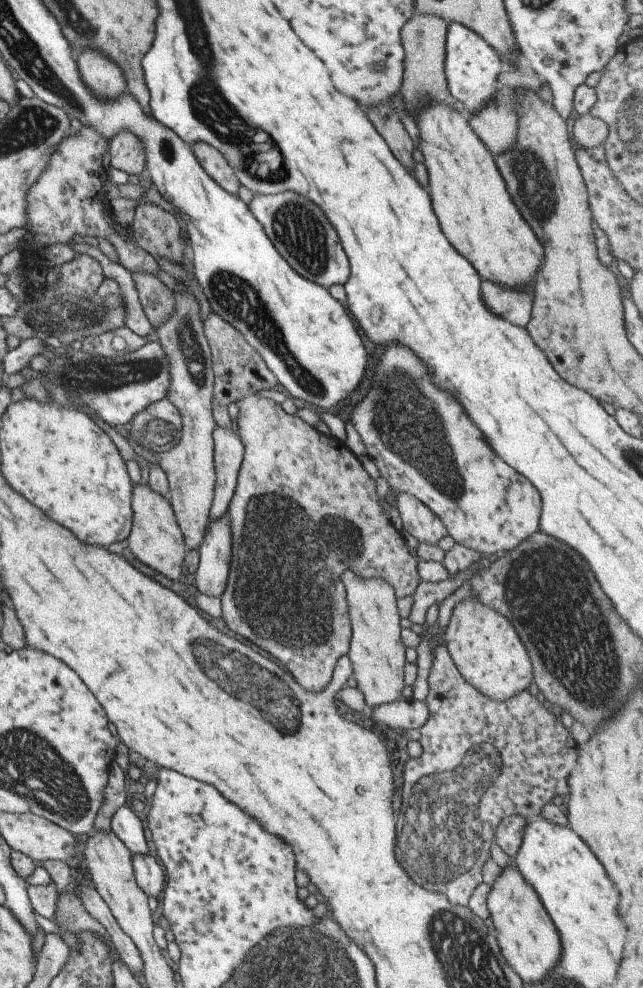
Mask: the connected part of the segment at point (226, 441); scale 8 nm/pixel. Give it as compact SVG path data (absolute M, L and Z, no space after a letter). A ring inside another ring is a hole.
M215 426L213 430L213 455L215 460L216 482L213 503L209 510L209 524L218 517L221 517L228 510L235 491L235 486L237 485L237 476L239 475L244 453L245 446L240 433L236 430L236 426Z

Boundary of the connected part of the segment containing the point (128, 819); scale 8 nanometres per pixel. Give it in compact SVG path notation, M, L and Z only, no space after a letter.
M121 806L111 818L111 830L133 855L149 855L142 818L143 816L136 813L130 806Z

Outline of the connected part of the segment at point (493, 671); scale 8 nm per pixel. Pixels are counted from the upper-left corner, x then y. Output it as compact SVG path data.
M478 599L457 603L445 628L447 649L460 674L481 693L496 700L506 700L528 689L533 681L533 666L525 644L508 617Z

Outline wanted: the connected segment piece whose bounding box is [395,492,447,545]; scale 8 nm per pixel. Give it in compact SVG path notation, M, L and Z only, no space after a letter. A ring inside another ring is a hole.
M404 492L396 495L396 508L403 522L403 529L420 543L437 545L447 535L443 522L415 496Z

